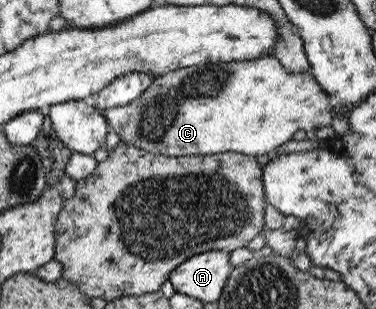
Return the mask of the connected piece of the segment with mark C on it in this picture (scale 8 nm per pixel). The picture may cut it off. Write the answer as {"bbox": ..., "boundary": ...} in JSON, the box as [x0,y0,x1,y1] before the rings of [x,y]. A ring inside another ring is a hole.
{"bbox":[99,52,331,157],"boundary":[[[270,52],[267,57],[261,59],[232,61],[229,63],[199,64],[197,66],[179,68],[173,72],[161,74],[158,77],[155,77],[150,82],[148,88],[138,98],[131,100],[129,104],[123,107],[99,111],[99,113],[105,117],[105,123],[107,123],[108,128],[119,137],[120,142],[131,144],[131,146],[135,146],[135,148],[139,148],[139,150],[145,152],[151,152],[156,155],[178,157],[185,155],[219,154],[219,152],[233,151],[239,154],[256,157],[261,154],[272,155],[280,144],[291,140],[291,138],[297,137],[301,132],[311,129],[316,130],[319,127],[331,124],[331,116],[329,112],[330,107],[327,105],[328,98],[329,96],[321,91],[321,86],[317,84],[317,81],[309,71],[297,74],[287,73]]]}

